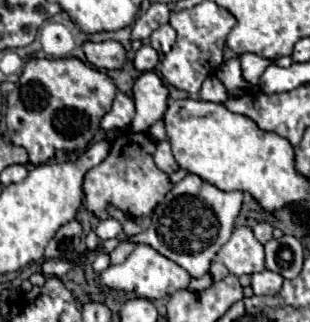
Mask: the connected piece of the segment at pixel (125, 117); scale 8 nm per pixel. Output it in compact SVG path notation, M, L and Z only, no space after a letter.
M118 92L116 98L114 98L112 110L102 118L100 126L102 126L104 130L110 130L110 128L122 130L122 128L130 126L132 118L134 118L134 100L132 100L130 96L126 96L126 94Z

